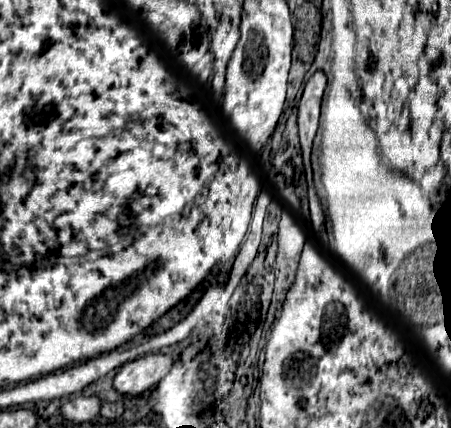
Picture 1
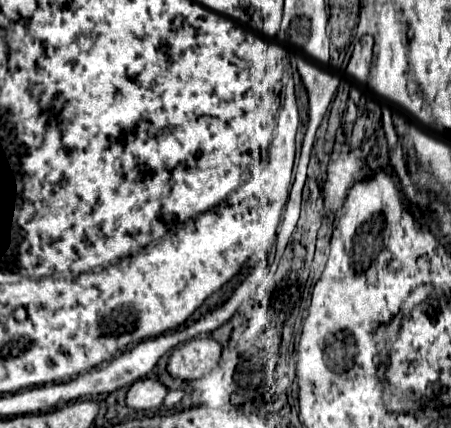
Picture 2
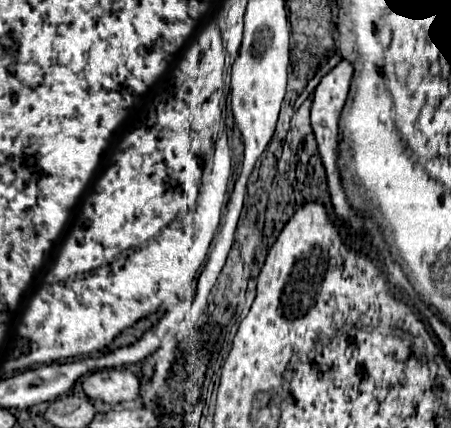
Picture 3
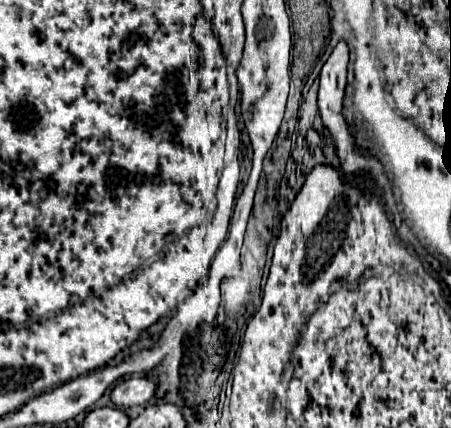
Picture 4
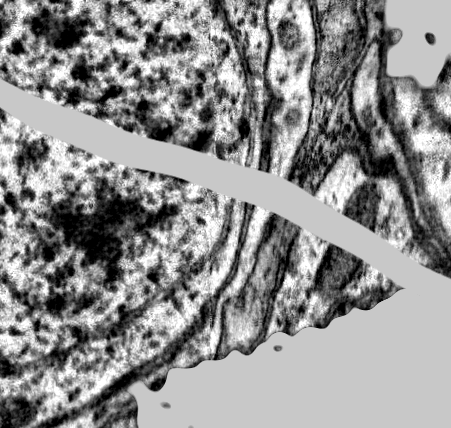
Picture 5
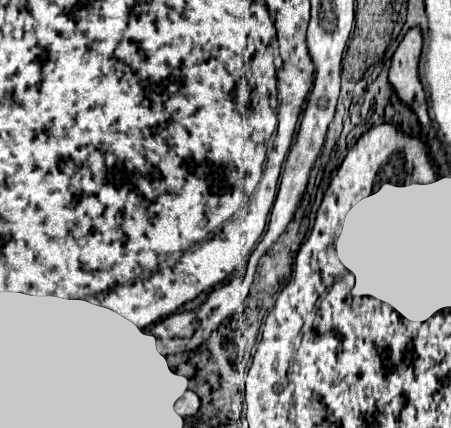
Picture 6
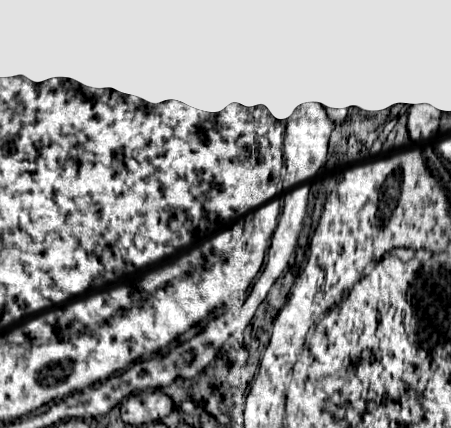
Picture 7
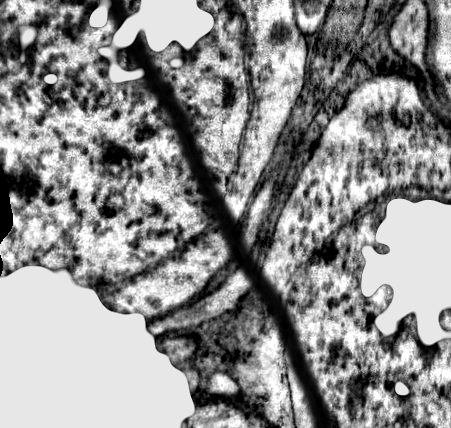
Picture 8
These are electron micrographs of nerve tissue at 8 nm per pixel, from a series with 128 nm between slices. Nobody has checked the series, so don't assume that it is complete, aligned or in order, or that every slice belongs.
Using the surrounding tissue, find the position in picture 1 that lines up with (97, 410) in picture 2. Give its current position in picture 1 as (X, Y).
(43, 416)

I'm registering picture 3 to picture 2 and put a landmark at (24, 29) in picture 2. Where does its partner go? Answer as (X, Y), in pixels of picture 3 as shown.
(8, 71)

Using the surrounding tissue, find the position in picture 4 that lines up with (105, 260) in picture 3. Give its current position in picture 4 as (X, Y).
(122, 272)

